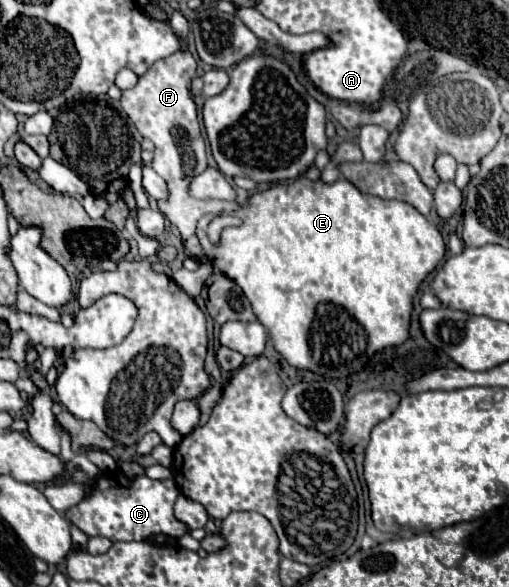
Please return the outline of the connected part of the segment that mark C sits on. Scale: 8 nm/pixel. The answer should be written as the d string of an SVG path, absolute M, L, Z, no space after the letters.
M121 473L121 483L109 483L107 487L95 487L87 497L83 497L81 503L71 507L65 517L79 527L89 537L107 537L113 543L115 541L145 541L151 535L169 535L169 537L181 537L189 529L185 523L177 521L173 515L173 505L179 495L179 489L173 479L165 481L153 481L145 475L141 477L125 477Z

